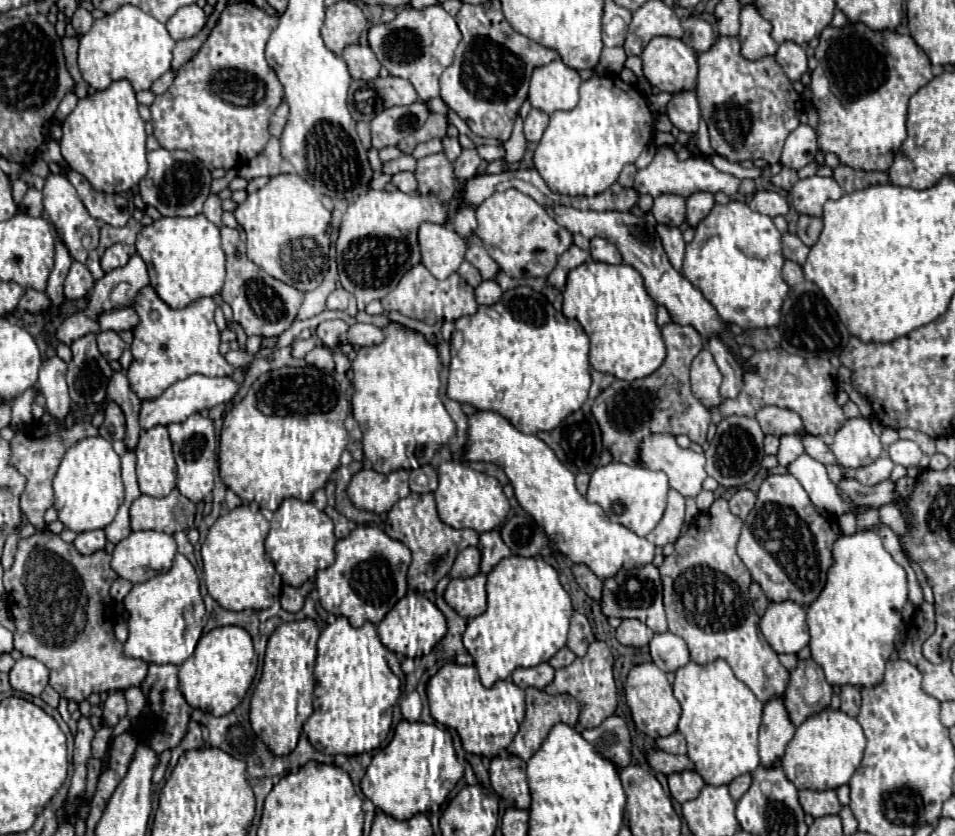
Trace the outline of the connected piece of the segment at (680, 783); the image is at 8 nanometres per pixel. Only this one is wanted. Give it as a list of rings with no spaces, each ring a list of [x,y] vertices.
[[[681,771],[681,773],[673,773],[669,775],[669,789],[671,789],[671,795],[675,801],[679,803],[685,803],[693,797],[699,795],[701,787],[705,785],[705,781],[701,779],[701,775],[697,771]]]

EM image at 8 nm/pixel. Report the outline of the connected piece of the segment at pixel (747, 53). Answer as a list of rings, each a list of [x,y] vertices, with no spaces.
[[[753,5],[741,9],[741,55],[749,61],[759,61],[763,57],[775,55],[777,43],[771,39],[771,25],[765,21]]]

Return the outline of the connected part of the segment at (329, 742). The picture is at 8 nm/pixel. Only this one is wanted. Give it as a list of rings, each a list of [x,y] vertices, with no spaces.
[[[337,617],[331,625],[321,631],[317,641],[317,661],[315,661],[315,697],[313,697],[313,715],[303,725],[303,733],[311,741],[311,745],[325,755],[361,755],[375,751],[381,745],[381,733],[389,733],[391,729],[391,709],[403,692],[405,674],[401,663],[389,649],[379,641],[377,629],[373,623],[365,623],[363,627],[351,627],[345,617]]]

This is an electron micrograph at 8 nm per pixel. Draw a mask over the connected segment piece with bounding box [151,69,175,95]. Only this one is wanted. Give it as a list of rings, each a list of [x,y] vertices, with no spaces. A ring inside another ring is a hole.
[[[171,69],[171,71],[167,71],[165,75],[161,75],[153,85],[151,85],[151,91],[155,93],[155,95],[161,95],[161,93],[165,93],[167,89],[169,89],[169,85],[173,83],[173,79],[175,79],[175,71]]]

